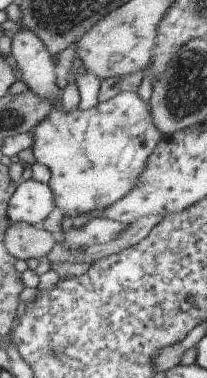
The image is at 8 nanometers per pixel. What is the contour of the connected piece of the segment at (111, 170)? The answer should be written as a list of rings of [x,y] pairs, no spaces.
[[[122,93],[119,94],[114,100],[110,102],[101,102],[98,106],[91,108],[90,110],[76,109],[66,110],[62,103],[60,103],[52,112],[48,115],[38,126],[35,126],[31,132],[34,135],[34,154],[38,158],[38,162],[46,162],[52,169],[53,177],[50,182],[52,188],[55,190],[57,198],[57,206],[60,207],[66,216],[71,216],[73,219],[81,214],[90,215],[91,220],[96,217],[100,217],[99,214],[105,211],[110,205],[123,199],[131,190],[139,183],[139,178],[142,173],[145,173],[147,166],[151,160],[151,156],[156,153],[156,150],[160,150],[162,143],[166,141],[165,134],[157,127],[155,120],[153,119],[153,110],[148,108],[148,104],[142,100],[140,95],[136,93]]]

